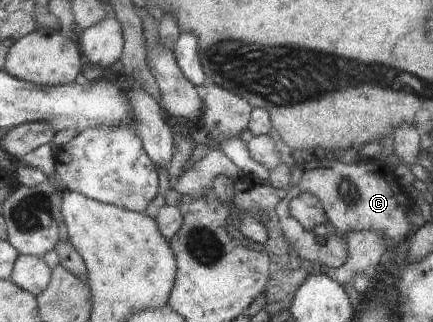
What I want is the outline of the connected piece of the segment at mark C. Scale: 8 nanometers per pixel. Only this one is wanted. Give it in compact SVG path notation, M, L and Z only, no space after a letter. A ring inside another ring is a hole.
M313 156L309 163L300 164L302 175L298 184L286 190L285 196L277 202L274 211L277 218L278 233L285 245L292 246L300 258L314 266L337 267L346 260L346 244L343 235L355 232L376 232L384 240L385 255L393 259L393 250L400 241L408 241L414 231L407 218L409 210L414 209L412 199L406 194L392 172L392 166L378 159L359 159L352 164L329 161ZM298 194L314 196L324 213L325 223L305 229L292 218L288 208L289 200Z

